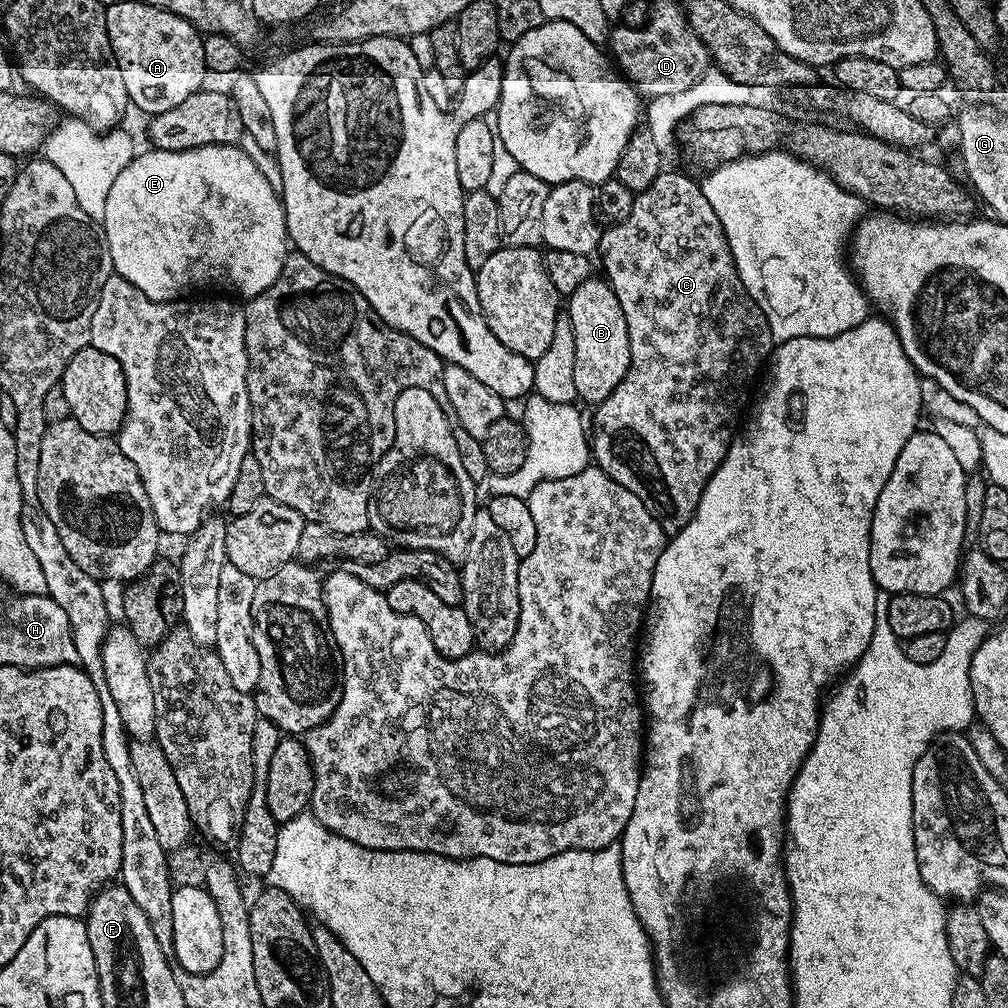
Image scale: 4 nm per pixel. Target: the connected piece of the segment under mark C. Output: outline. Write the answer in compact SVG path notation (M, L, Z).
M662 170L658 178L646 190L635 193L633 209L625 221L613 223L600 233L598 256L604 259L604 272L609 286L614 290L618 302L622 306L622 314L626 314L626 326L630 338L630 366L618 382L618 386L605 400L595 405L596 412L590 416L590 456L595 467L601 468L614 482L626 486L630 494L642 498L646 510L654 514L654 518L662 526L669 537L679 534L696 513L698 502L710 482L710 478L718 470L718 466L728 453L738 432L736 419L744 408L744 399L748 396L748 383L756 376L756 371L765 367L766 361L774 351L772 331L766 322L766 314L750 298L746 286L742 286L742 278L738 278L738 270L734 266L734 258L730 254L730 246L726 242L726 234L722 230L722 222L718 222L718 214L714 214L714 206L706 202L706 194L699 183L696 184L684 172L668 172Z

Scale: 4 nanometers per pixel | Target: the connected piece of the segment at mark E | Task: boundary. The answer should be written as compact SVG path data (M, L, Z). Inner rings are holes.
M219 144L218 146L191 148L181 152L147 151L141 151L134 157L126 166L126 170L122 170L122 174L118 174L118 178L114 178L114 186L110 186L110 194L106 194L106 214L102 227L115 275L126 278L126 282L130 282L130 286L138 286L138 290L142 290L142 294L146 294L146 298L158 302L183 300L193 294L203 293L200 292L203 288L225 288L228 294L251 298L262 294L270 286L274 286L274 282L285 275L284 263L290 251L290 241L284 217L284 201L279 191L274 186L270 186L270 182L266 182L262 170L258 170L258 166L254 166L254 162L244 153L243 148L235 144Z

